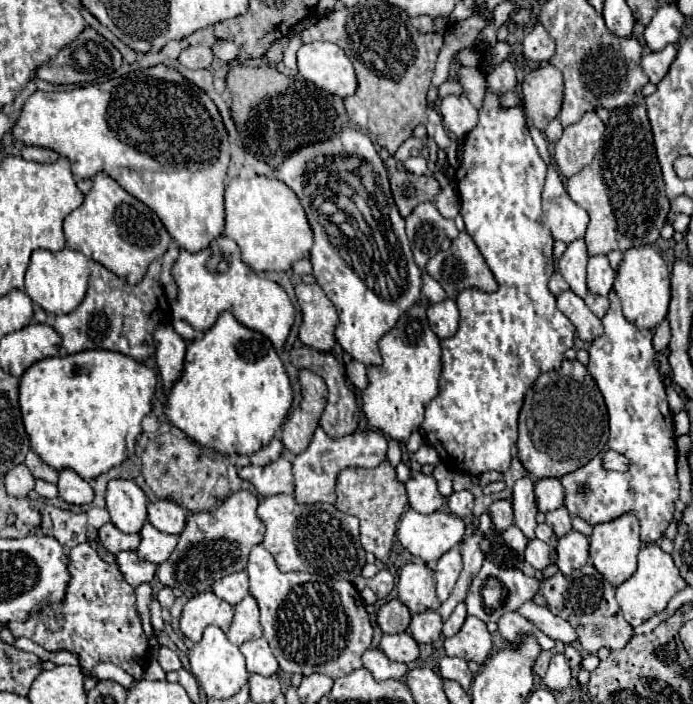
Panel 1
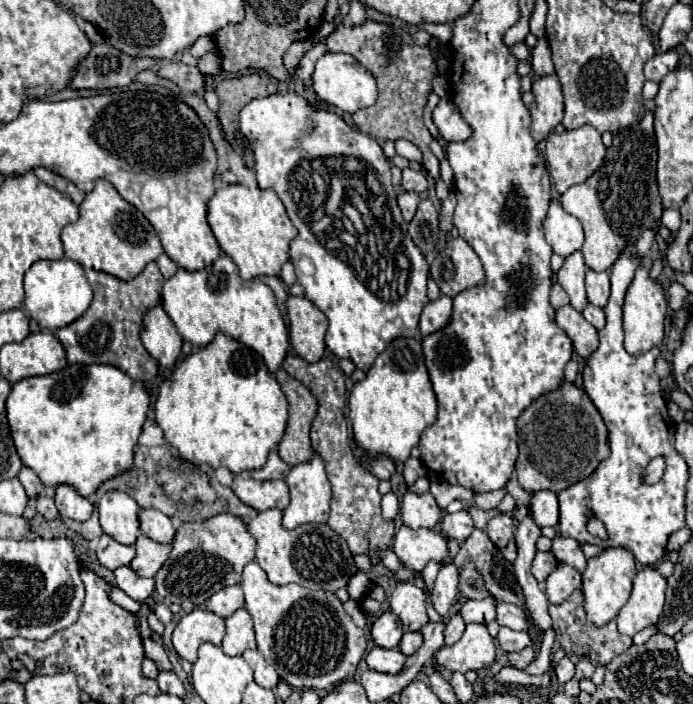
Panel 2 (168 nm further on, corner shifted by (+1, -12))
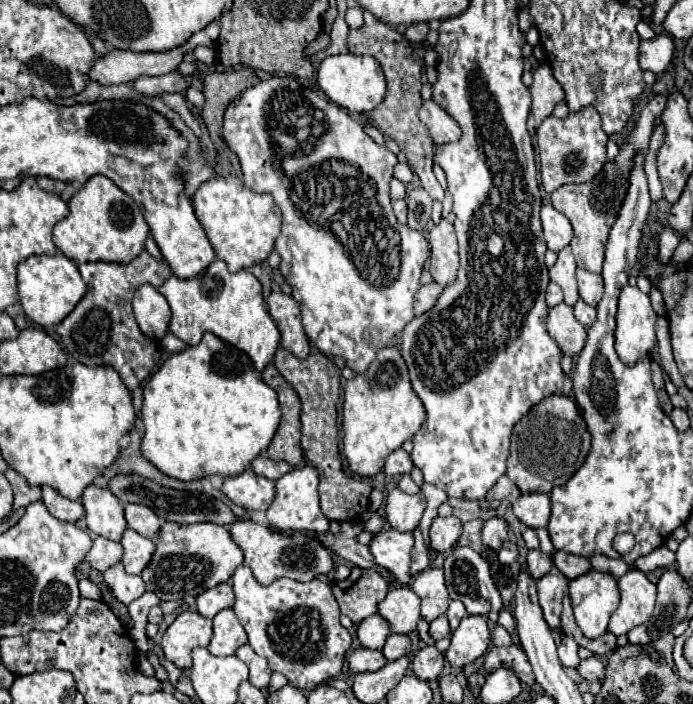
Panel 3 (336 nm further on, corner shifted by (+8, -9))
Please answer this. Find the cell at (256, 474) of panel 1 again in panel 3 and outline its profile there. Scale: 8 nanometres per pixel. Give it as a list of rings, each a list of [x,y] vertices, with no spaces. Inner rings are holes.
[[[253,469],[243,471],[237,477],[227,477],[221,491],[235,503],[249,511],[267,511],[275,499],[275,483],[267,477],[259,477]]]

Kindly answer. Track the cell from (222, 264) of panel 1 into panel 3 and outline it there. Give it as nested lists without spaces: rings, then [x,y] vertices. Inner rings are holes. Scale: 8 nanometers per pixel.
[[[217,259],[207,267],[205,273],[193,279],[181,281],[179,277],[171,275],[159,287],[159,291],[171,307],[169,331],[187,345],[197,345],[203,333],[213,333],[221,337],[221,341],[245,351],[257,371],[263,371],[265,365],[273,359],[279,345],[279,329],[265,309],[261,283],[249,271],[241,269],[237,273],[229,273],[225,261]]]

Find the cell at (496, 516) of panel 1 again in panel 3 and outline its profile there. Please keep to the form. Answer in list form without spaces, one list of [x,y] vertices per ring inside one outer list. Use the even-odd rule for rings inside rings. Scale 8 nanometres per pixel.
[[[491,517],[483,525],[483,543],[491,547],[493,551],[499,551],[501,545],[507,541],[509,535],[509,525],[501,517]]]

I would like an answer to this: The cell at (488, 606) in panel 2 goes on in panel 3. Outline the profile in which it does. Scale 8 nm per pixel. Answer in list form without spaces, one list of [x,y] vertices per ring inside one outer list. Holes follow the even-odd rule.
[[[449,601],[449,609],[447,609],[447,613],[445,613],[445,617],[449,619],[449,627],[451,627],[451,633],[459,627],[459,623],[461,623],[461,619],[463,617],[467,617],[469,613],[465,611],[465,605],[461,603],[461,601]]]

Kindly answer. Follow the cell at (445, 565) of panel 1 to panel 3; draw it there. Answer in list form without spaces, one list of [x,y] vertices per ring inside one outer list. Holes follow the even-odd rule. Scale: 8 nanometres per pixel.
[[[429,567],[429,569],[421,571],[419,575],[415,575],[411,589],[421,599],[421,617],[427,623],[431,623],[433,619],[437,619],[439,615],[443,615],[447,611],[449,593],[447,593],[447,587],[443,581],[443,569]]]

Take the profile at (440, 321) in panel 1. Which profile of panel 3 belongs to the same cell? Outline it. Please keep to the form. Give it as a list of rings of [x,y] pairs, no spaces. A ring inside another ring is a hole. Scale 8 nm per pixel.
[[[431,281],[427,285],[421,285],[417,295],[415,295],[415,315],[421,315],[421,313],[429,311],[435,305],[437,297],[441,295],[441,291],[443,291],[443,287],[437,285],[435,281]]]

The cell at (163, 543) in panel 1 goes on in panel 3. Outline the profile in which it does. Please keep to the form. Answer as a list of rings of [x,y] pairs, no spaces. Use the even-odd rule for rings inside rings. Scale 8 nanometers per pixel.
[[[127,529],[123,533],[121,545],[123,545],[121,563],[123,563],[125,571],[133,573],[133,575],[139,575],[145,569],[145,565],[151,561],[151,555],[155,551],[155,543],[147,537],[139,535],[137,531]]]

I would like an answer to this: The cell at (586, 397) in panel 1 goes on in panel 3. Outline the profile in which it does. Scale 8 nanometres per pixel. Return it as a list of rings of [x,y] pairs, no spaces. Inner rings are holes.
[[[551,395],[537,403],[513,429],[511,453],[507,459],[507,477],[525,493],[551,493],[553,487],[565,485],[583,465],[591,449],[591,435],[573,397]]]

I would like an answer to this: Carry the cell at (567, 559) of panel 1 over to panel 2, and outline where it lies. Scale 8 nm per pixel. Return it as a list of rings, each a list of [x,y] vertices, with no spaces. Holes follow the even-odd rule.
[[[564,562],[546,580],[546,596],[552,604],[562,604],[578,588],[582,588],[582,574]]]

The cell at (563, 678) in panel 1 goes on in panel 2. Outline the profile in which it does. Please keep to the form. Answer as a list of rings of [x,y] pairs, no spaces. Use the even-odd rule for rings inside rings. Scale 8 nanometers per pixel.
[[[562,658],[560,664],[554,668],[554,674],[556,674],[558,684],[562,686],[562,684],[566,684],[568,680],[572,680],[572,676],[574,676],[574,664],[572,664],[568,658]]]

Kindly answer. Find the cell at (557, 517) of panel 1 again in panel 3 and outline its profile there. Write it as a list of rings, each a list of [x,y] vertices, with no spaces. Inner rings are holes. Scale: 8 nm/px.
[[[555,551],[553,555],[553,563],[555,567],[571,581],[571,579],[577,579],[589,571],[593,571],[589,559],[585,557],[575,557],[575,555],[569,555],[569,553],[563,553],[563,551]]]

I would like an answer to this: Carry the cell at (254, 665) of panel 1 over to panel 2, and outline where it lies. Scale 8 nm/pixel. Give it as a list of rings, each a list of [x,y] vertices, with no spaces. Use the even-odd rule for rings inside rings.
[[[246,650],[242,654],[242,658],[254,670],[254,682],[258,686],[262,686],[262,688],[274,688],[280,682],[280,676],[276,674],[276,670],[264,660],[264,656],[260,656],[258,650]]]

